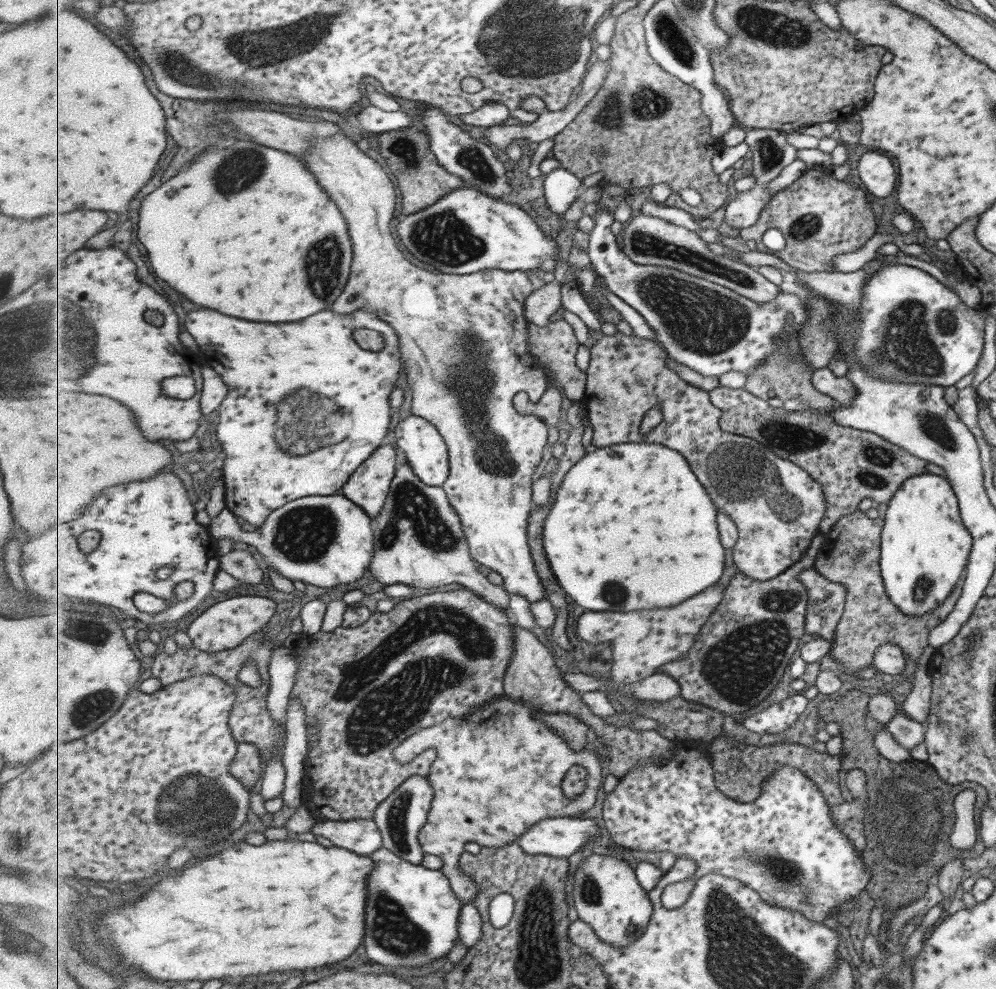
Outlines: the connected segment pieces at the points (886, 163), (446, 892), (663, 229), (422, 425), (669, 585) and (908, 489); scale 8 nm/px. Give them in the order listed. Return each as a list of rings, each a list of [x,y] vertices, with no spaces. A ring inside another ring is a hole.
[[[879,150],[862,153],[856,169],[859,185],[873,197],[885,198],[895,188],[895,170],[889,158]]]
[[[386,847],[371,854],[370,858],[376,864],[368,878],[369,904],[365,936],[365,950],[371,961],[385,966],[417,968],[449,956],[455,942],[460,940],[459,917],[464,904],[450,885],[446,873],[442,870],[429,870],[422,864],[413,864]]]
[[[640,211],[639,215],[631,217],[631,221],[624,230],[622,250],[631,261],[637,264],[675,268],[730,288],[759,304],[771,302],[779,296],[781,292],[779,285],[762,276],[757,268],[743,264],[735,257],[715,254],[707,245],[708,242],[701,239],[696,232]]]
[[[409,415],[398,422],[394,430],[397,447],[401,450],[403,458],[412,465],[415,474],[432,487],[442,487],[449,478],[450,451],[446,440],[439,429],[431,421],[417,415]]]
[[[615,444],[609,448],[599,448],[597,452],[591,452],[583,460],[579,460],[571,468],[571,472],[565,476],[565,480],[559,488],[559,496],[555,498],[555,504],[551,508],[551,516],[547,516],[547,548],[545,549],[551,568],[554,569],[555,576],[558,577],[559,584],[562,585],[565,592],[586,611],[597,612],[601,612],[601,610],[629,612],[629,610],[647,610],[647,608],[649,610],[651,608],[673,609],[678,604],[691,599],[691,596],[701,594],[705,588],[713,587],[723,576],[725,564],[727,564],[725,547],[719,538],[717,508],[715,508],[713,500],[709,498],[707,490],[697,480],[697,476],[693,474],[685,456],[681,456],[679,451],[675,452],[675,449],[664,444]]]
[[[921,473],[906,478],[887,501],[885,511],[878,562],[885,594],[902,613],[921,616],[938,607],[961,579],[970,534],[959,519],[951,485],[941,475]]]

